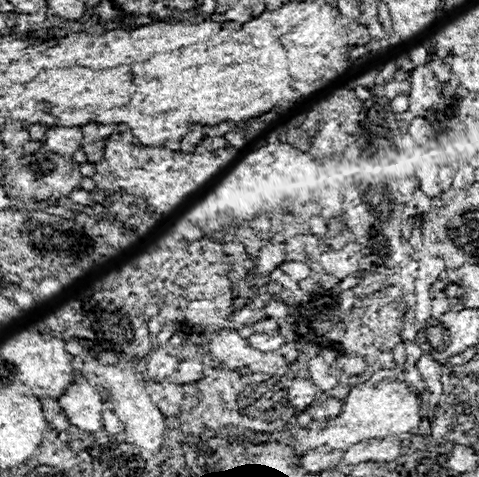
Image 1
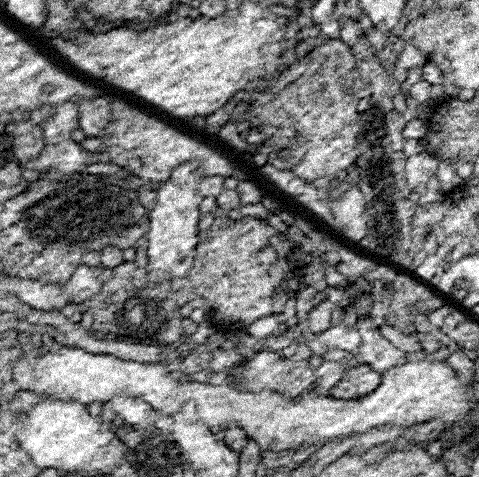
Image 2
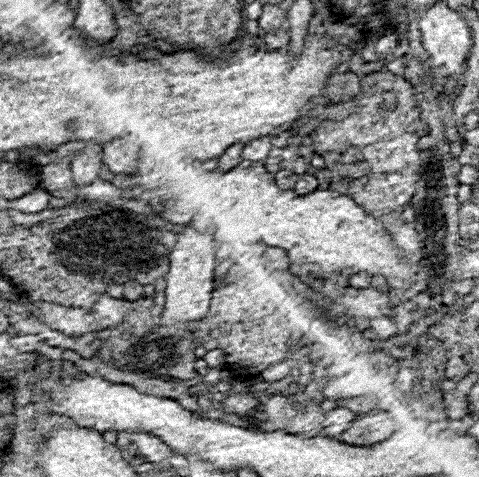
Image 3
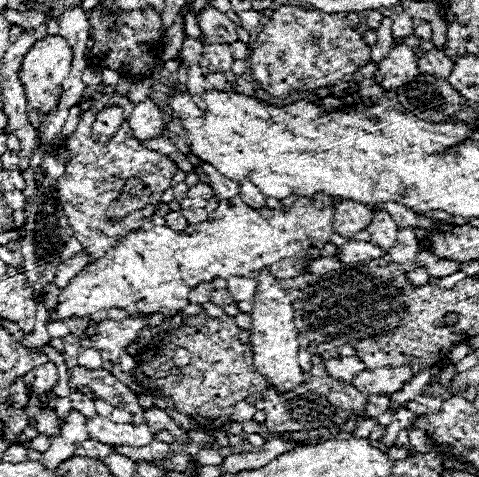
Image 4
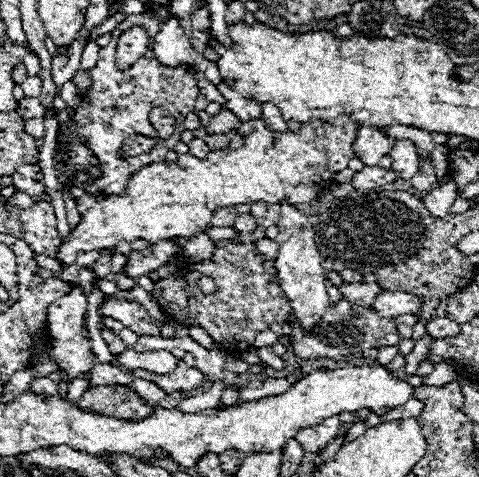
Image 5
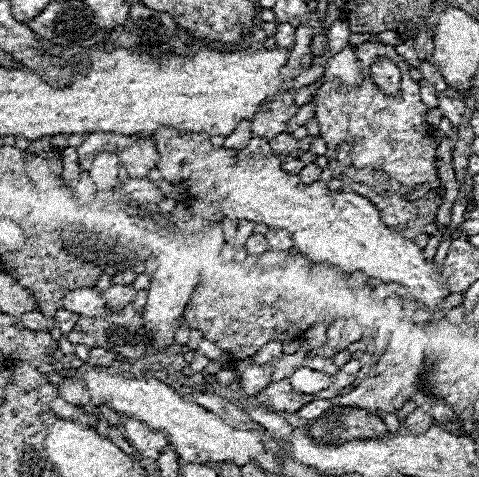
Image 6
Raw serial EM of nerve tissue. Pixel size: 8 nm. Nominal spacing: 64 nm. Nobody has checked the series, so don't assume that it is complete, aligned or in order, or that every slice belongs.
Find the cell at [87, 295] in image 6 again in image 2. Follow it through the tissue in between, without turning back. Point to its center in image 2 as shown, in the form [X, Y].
[43, 297]

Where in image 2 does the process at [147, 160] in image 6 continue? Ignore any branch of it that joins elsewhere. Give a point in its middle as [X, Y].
[93, 115]

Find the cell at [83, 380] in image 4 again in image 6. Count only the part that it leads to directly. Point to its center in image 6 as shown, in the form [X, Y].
[340, 335]

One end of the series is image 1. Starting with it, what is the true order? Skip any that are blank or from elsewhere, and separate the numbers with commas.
1, 2, 3, 4, 5, 6

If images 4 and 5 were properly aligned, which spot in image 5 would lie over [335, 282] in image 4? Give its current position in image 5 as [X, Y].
[358, 206]

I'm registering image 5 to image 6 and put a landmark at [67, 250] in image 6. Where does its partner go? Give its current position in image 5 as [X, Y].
[412, 255]

